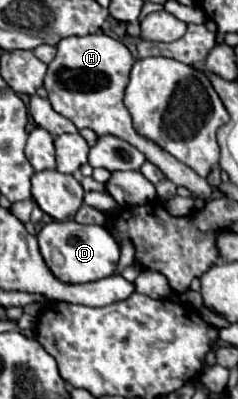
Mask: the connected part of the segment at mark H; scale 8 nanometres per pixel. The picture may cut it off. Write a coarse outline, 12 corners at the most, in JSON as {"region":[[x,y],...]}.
{"region":[[102,31],[58,43],[44,87],[78,129],[128,141],[194,197],[196,171],[132,127],[134,59]]}

